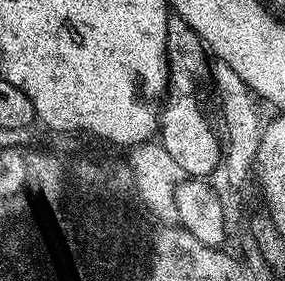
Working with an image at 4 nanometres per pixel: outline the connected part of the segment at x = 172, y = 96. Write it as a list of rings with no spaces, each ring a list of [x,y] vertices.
[[[170,18],[167,25],[167,53],[169,54],[169,90],[159,119],[159,142],[169,155],[169,162],[189,177],[209,177],[223,163],[223,139],[213,132],[201,103],[197,100],[197,74],[205,67],[207,48],[201,38],[187,25],[187,21]]]

